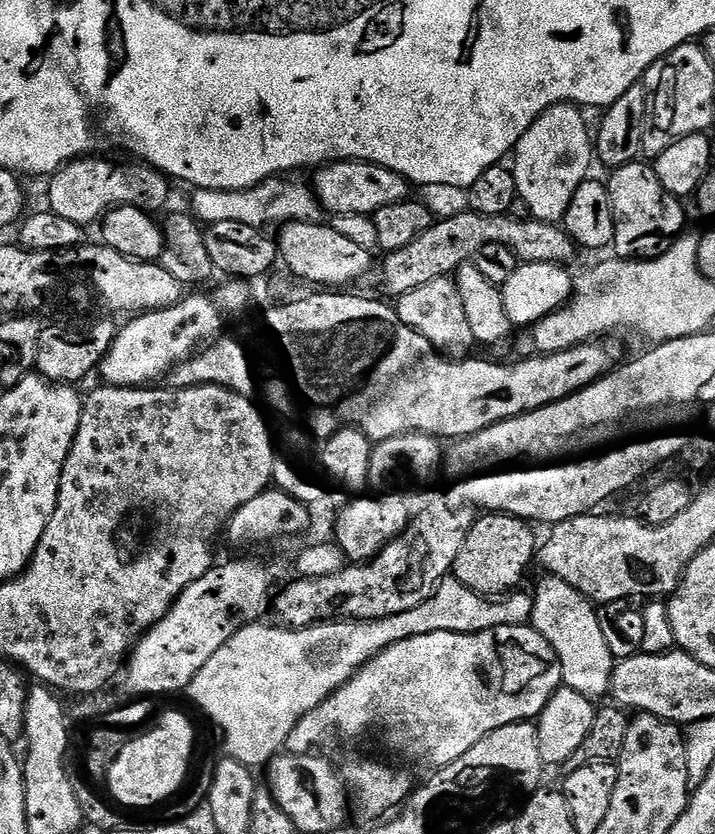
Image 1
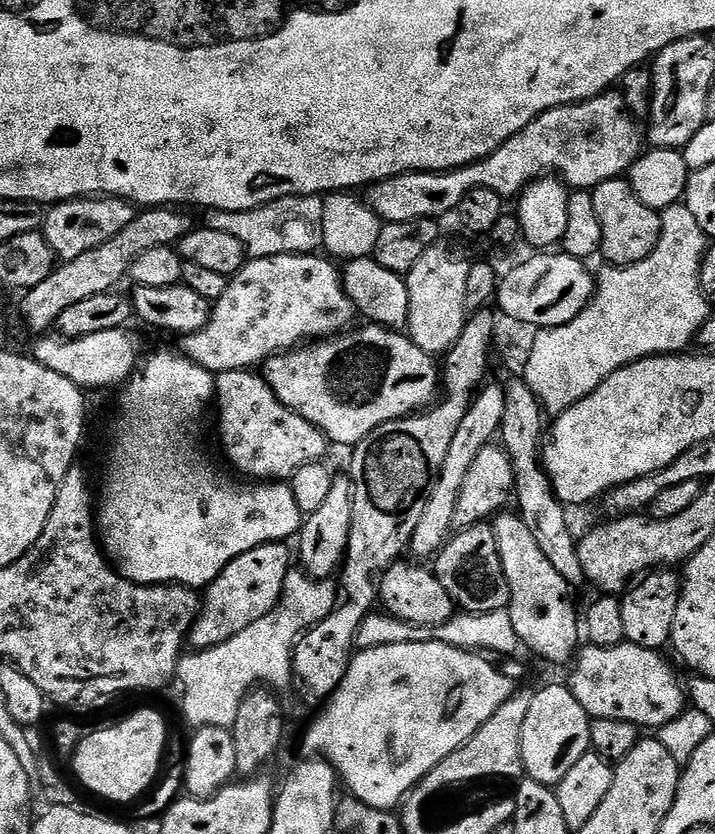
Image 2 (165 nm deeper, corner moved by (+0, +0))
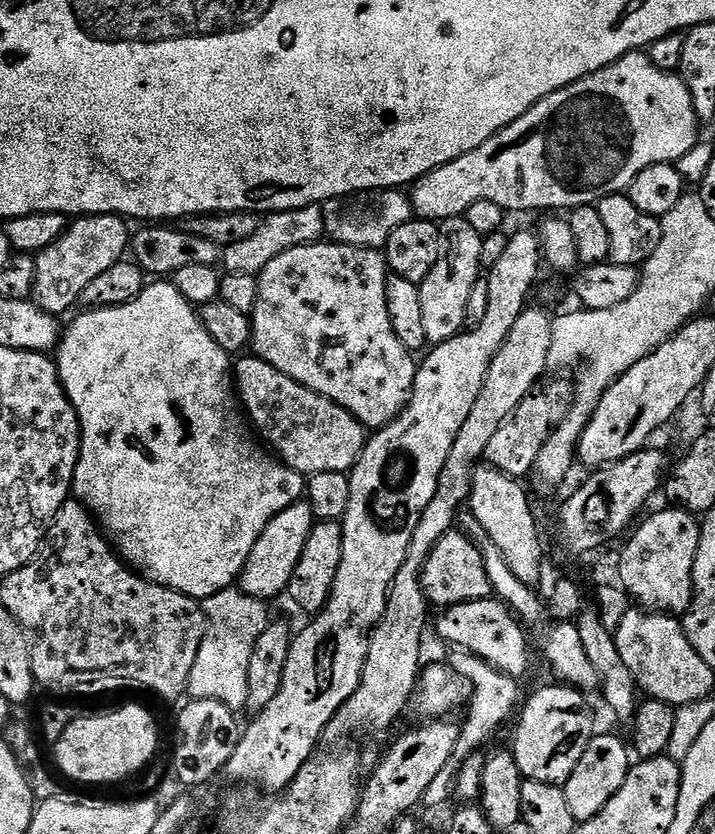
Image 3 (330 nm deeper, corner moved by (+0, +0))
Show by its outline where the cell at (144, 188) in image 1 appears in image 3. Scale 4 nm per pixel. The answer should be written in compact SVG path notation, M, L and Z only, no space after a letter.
M98 214L97 216L81 216L69 223L67 230L46 250L35 253L36 277L34 278L34 290L32 300L43 312L48 312L54 317L63 317L63 312L68 312L72 307L80 304L80 295L94 278L99 278L110 266L114 266L119 260L125 259L130 252L130 227L129 221L123 216L111 216L110 214Z

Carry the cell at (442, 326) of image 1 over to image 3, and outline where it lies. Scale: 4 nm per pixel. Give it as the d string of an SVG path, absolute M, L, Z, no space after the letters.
M457 218L443 221L442 232L450 247L441 255L434 270L430 270L430 274L420 284L422 323L428 344L432 346L446 342L465 331L463 318L470 292L474 289L476 280L481 279L482 276L480 259L484 237L478 234L478 230L473 230L470 222Z

